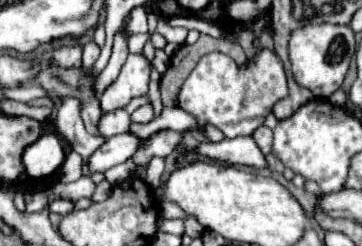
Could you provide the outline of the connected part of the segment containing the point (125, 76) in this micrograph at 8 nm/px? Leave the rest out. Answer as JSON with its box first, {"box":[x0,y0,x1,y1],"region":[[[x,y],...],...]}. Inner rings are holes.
{"box":[100,54,150,112],"region":[[[128,54],[120,76],[100,96],[102,112],[124,108],[132,98],[146,96],[150,84],[150,62],[144,54]]]}

